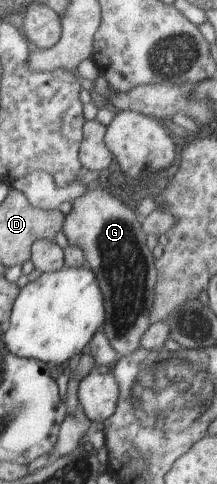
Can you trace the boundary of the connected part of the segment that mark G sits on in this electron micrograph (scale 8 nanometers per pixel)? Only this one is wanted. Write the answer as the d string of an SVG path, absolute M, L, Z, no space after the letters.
M97 184L89 186L90 190L72 202L72 212L65 216L63 226L68 245L80 248L85 255L86 266L94 272L104 298L104 333L110 346L119 356L129 356L141 350L140 338L150 328L150 312L154 304L154 286L157 271L153 252L147 246L147 236L141 228L141 218L127 203L120 200L117 193L108 192Z

